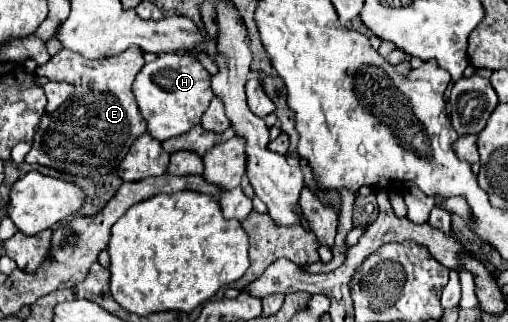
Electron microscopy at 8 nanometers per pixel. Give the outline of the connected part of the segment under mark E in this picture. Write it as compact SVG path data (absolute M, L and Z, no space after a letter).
M131 47L121 55L101 61L87 61L69 49L61 49L45 65L37 67L35 73L49 77L49 81L73 83L75 95L55 113L45 113L25 163L39 163L85 177L97 177L117 169L133 141L147 131L131 89L143 65L143 51Z

